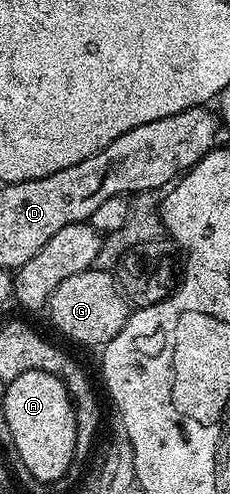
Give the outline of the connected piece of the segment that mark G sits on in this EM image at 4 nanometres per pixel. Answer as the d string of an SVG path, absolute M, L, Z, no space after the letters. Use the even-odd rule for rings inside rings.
M93 267L87 272L72 274L72 278L64 278L64 282L60 282L50 296L48 305L51 322L68 339L78 344L97 346L105 346L109 340L116 338L116 334L120 334L120 330L124 330L131 311L131 305L123 296L117 279L110 272L101 272Z

